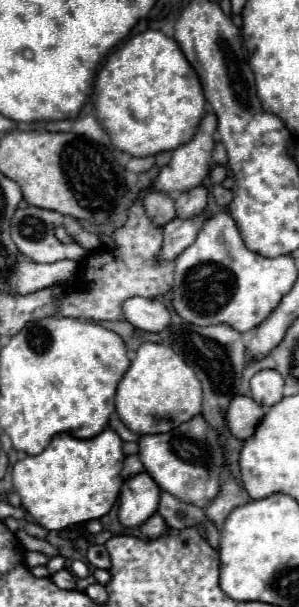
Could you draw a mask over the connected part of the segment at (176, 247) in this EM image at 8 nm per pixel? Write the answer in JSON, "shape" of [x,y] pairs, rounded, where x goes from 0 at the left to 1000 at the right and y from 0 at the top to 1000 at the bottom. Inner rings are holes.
{"shape":[[[662,354],[649,361],[575,361],[548,371],[548,397],[542,410],[522,420],[522,430],[582,430],[642,397],[656,394],[656,384],[669,381],[669,371],[682,367],[682,354]]]}

